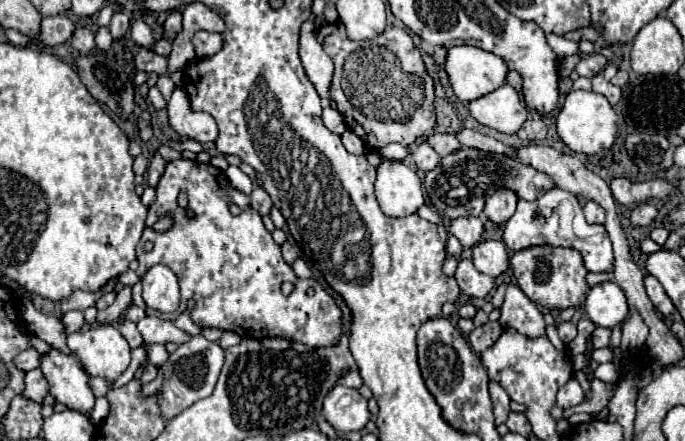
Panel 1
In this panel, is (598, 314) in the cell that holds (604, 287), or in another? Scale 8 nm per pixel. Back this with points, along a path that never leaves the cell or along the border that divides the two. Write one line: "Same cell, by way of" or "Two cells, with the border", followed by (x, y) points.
Same cell, by way of (611, 304)

